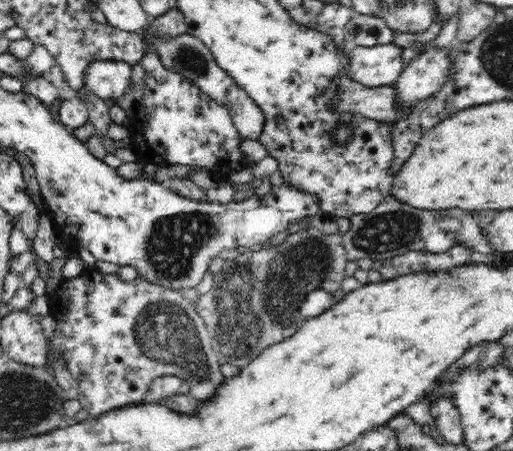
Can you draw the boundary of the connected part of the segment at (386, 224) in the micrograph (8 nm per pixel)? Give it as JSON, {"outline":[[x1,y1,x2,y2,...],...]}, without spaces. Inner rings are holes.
{"outline":[[392,195,386,196,371,211,365,214,354,214,349,217,350,227,342,235,342,245,346,250,348,260,386,260,405,254,409,251,427,250,445,252,457,243,467,243,481,254,497,254,487,239,481,236,475,218,469,218,461,210,441,210,427,212,407,204,403,204],[461,222,465,222,465,230,461,236]]}

